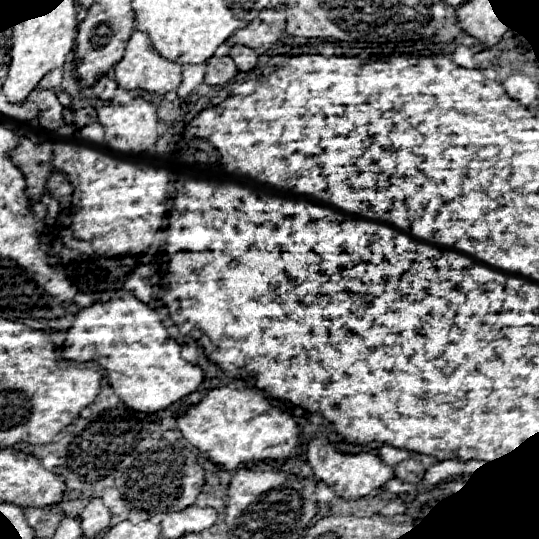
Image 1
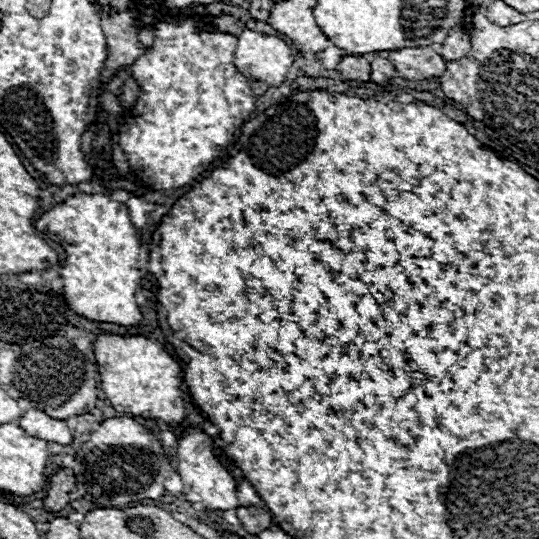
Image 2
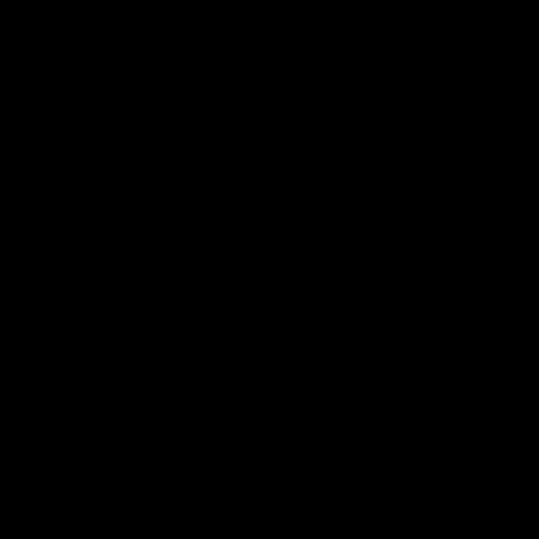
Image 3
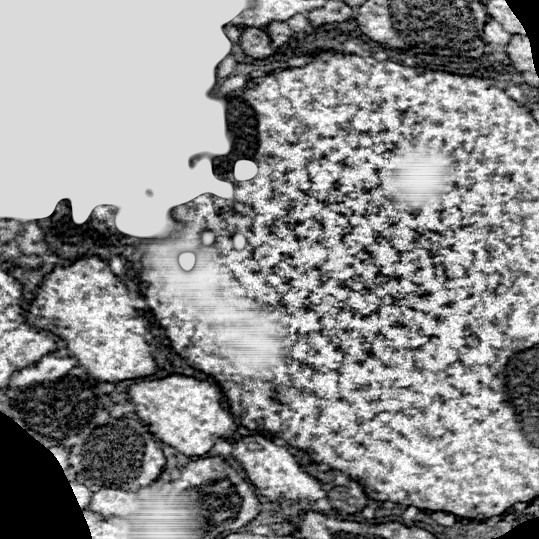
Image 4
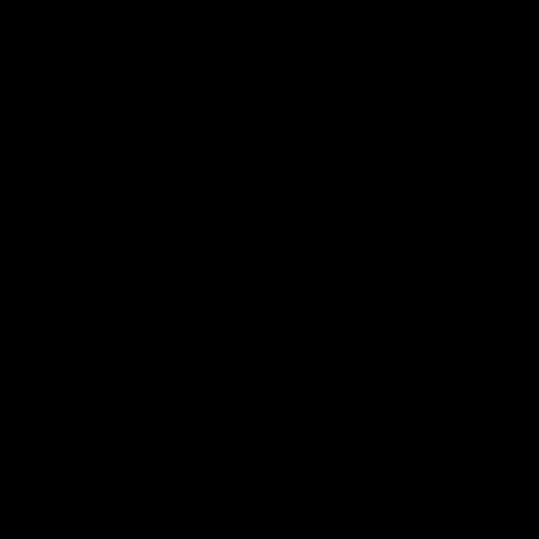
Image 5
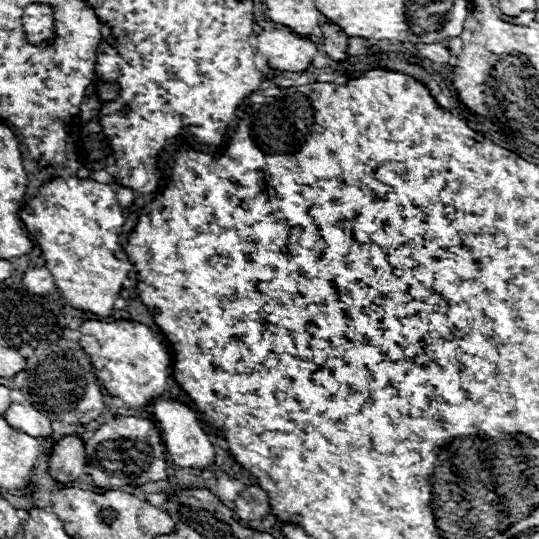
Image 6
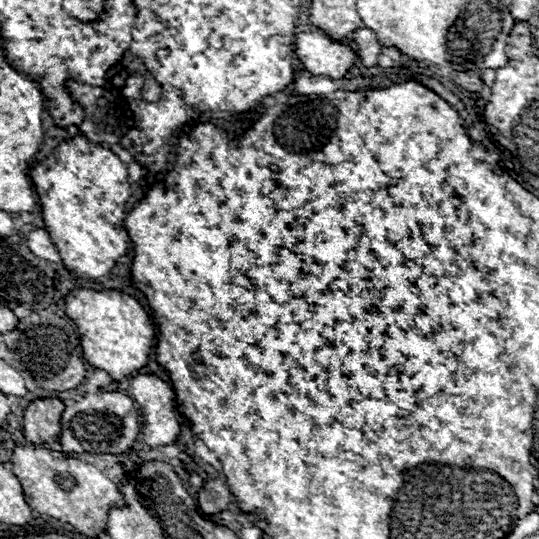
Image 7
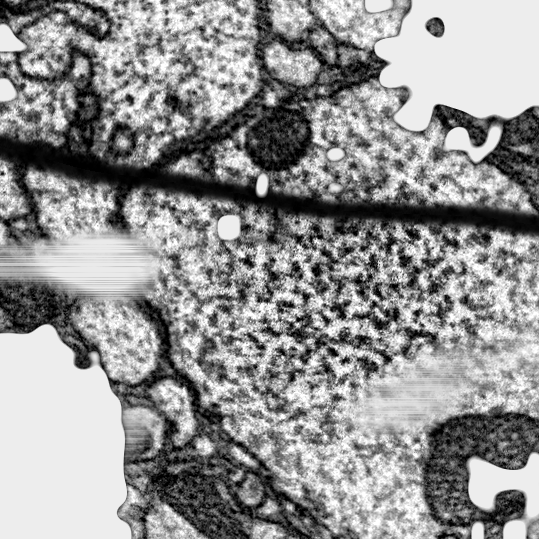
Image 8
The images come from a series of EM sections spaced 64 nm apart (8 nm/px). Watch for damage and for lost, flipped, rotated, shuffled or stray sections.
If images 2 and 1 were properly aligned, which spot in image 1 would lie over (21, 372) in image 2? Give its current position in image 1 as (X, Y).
(131, 494)

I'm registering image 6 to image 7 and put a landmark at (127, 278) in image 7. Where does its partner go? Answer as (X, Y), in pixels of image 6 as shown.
(130, 301)

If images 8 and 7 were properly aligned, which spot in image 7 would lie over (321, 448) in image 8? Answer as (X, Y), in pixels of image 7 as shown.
(288, 465)

